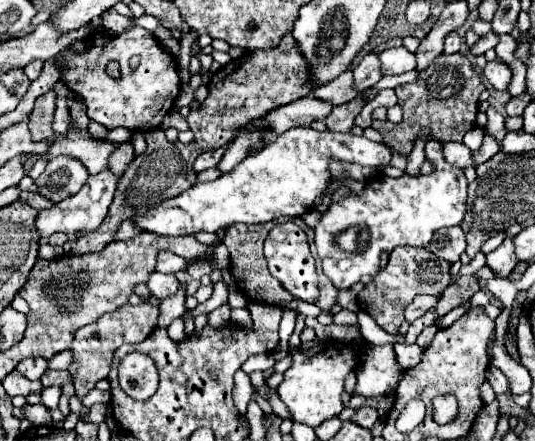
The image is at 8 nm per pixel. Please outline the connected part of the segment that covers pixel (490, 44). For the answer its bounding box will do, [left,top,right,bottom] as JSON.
[471,31,499,55]

